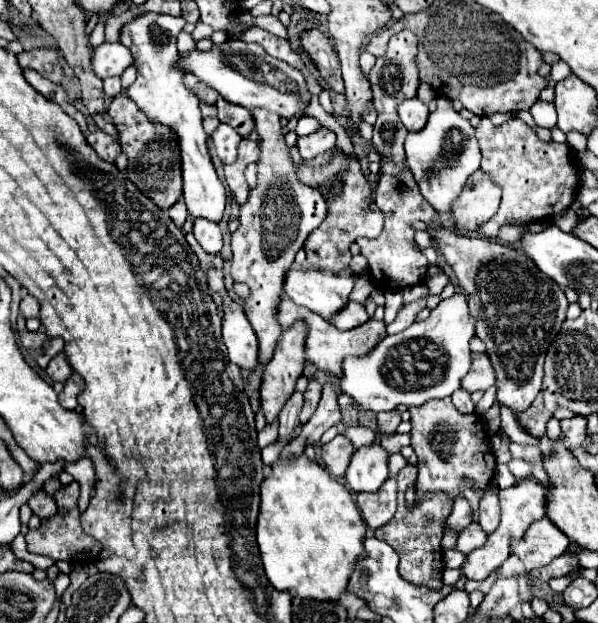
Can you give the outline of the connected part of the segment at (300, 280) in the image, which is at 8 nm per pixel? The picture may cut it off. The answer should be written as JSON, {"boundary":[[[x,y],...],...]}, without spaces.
{"boundary":[[[290,271],[286,277],[284,293],[296,303],[324,317],[332,323],[332,317],[348,305],[348,295],[354,287],[354,275],[350,271],[334,275],[326,271]]]}

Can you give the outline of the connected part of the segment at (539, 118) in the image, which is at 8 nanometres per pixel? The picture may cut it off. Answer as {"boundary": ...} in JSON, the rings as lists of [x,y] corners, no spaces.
{"boundary":[[[538,101],[538,105],[534,105],[534,109],[530,109],[530,113],[532,113],[538,127],[542,127],[542,129],[554,129],[556,127],[556,109],[552,103]]]}

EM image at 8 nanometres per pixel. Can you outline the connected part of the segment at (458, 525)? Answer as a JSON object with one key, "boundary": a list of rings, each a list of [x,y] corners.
{"boundary":[[[458,497],[458,501],[454,501],[454,509],[452,515],[446,521],[446,527],[450,527],[452,531],[460,533],[462,529],[466,529],[472,523],[472,513],[470,513],[470,505],[468,501],[462,501],[462,497]]]}

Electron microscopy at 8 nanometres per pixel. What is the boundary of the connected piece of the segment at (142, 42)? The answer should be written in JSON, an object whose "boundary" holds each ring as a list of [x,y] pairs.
{"boundary":[[[142,13],[132,19],[132,23],[126,23],[120,29],[118,43],[126,45],[134,55],[134,67],[138,71],[136,81],[126,89],[132,101],[138,103],[138,107],[154,121],[168,125],[180,141],[182,151],[182,177],[184,177],[184,201],[188,205],[190,215],[204,217],[208,221],[218,223],[224,217],[226,209],[226,189],[222,181],[216,175],[216,169],[212,165],[208,145],[206,145],[206,133],[202,129],[202,113],[198,107],[198,97],[192,95],[182,83],[184,73],[178,73],[174,69],[174,61],[178,59],[176,49],[176,35],[182,31],[186,21],[182,17],[170,17],[160,13]]]}

